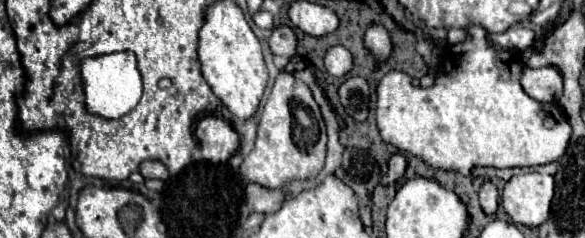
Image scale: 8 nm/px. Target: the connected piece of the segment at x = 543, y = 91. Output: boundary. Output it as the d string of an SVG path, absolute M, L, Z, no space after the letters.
M524 68L520 82L524 92L540 102L552 102L562 96L562 76L558 68Z

